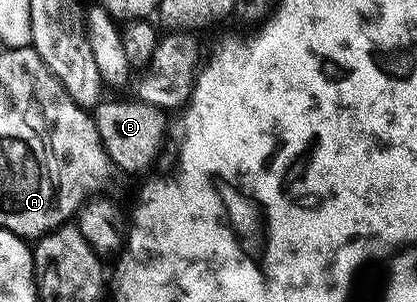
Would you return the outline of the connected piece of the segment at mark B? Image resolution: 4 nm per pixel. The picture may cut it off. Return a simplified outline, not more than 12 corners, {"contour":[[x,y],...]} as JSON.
{"contour":[[137,100],[94,106],[115,170],[138,173],[158,157],[167,114]]}

